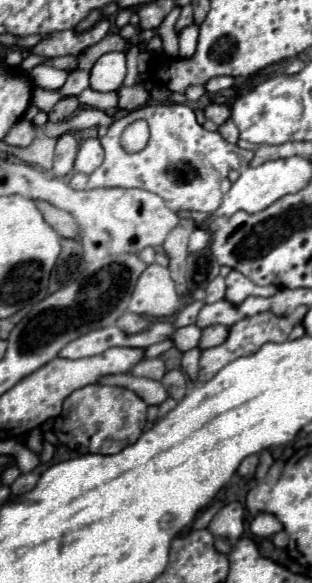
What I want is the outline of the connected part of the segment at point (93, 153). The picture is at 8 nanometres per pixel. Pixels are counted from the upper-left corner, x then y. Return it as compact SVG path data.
M88 138L82 142L76 162L74 162L74 172L82 174L92 174L104 160L104 150L100 146L98 138Z

